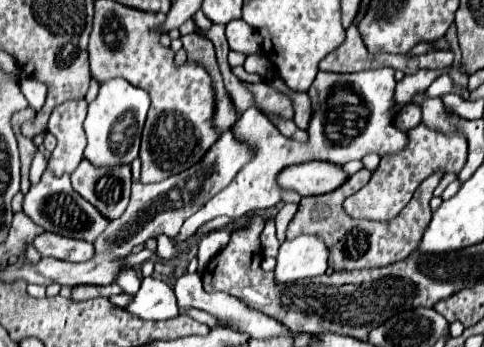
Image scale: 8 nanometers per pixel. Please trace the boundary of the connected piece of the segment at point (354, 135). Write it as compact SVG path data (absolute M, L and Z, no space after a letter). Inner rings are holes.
M384 67L374 70L341 75L341 73L325 73L319 71L313 85L309 87L307 95L313 103L313 121L309 125L309 139L307 141L292 141L281 133L267 119L257 107L247 109L241 119L235 123L235 135L239 141L245 141L245 145L253 151L253 159L235 175L235 179L219 191L211 201L207 201L197 213L193 213L177 233L175 241L187 241L193 237L201 225L215 217L231 217L241 219L257 209L269 209L277 203L297 203L302 197L295 191L281 189L277 185L277 173L285 169L287 165L297 165L305 161L329 161L343 165L347 161L363 159L367 153L377 151L379 155L397 153L407 145L407 133L401 133L393 123L393 93L395 93L394 69ZM363 85L367 89L363 91ZM343 87L341 91L351 91L361 99L361 105L345 105L341 93L335 95L335 89Z

